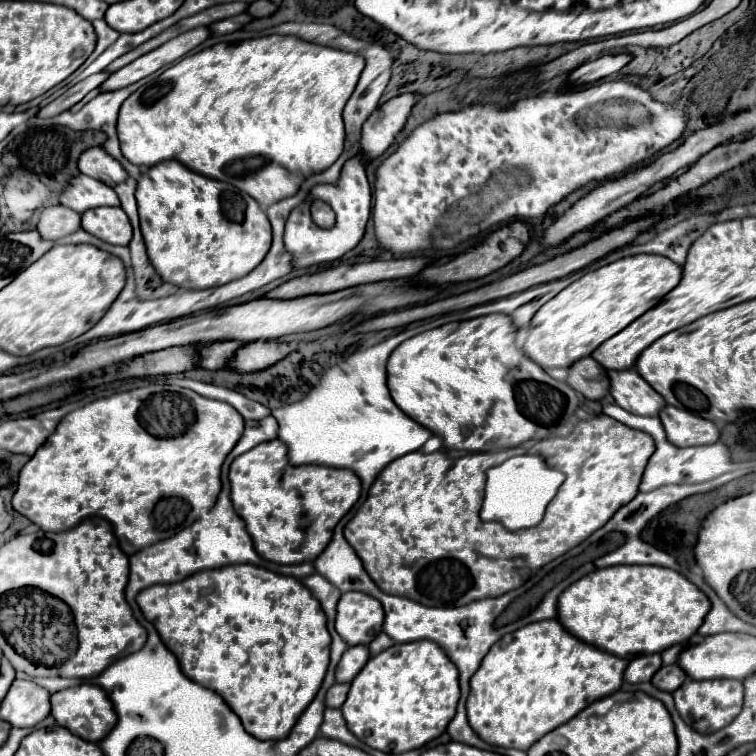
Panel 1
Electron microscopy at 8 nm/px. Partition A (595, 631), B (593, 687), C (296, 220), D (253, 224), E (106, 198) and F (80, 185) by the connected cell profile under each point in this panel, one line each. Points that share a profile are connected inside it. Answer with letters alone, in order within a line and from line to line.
A
B
C
D
E F

